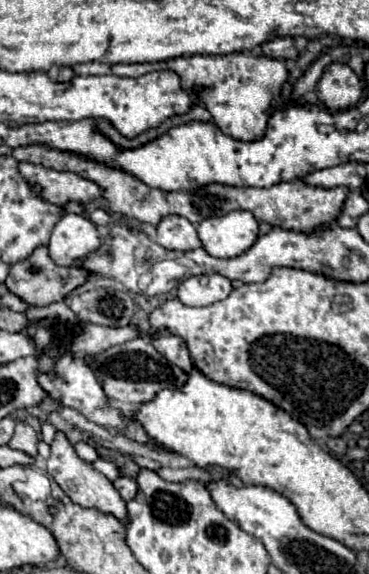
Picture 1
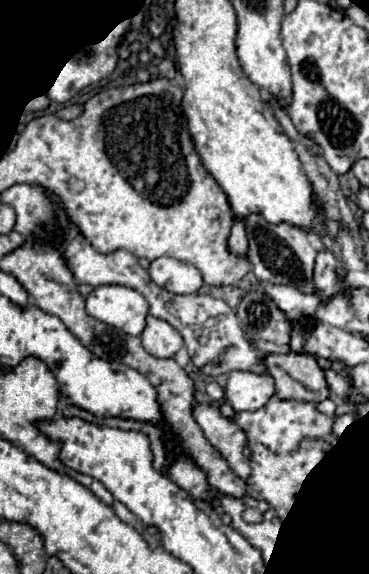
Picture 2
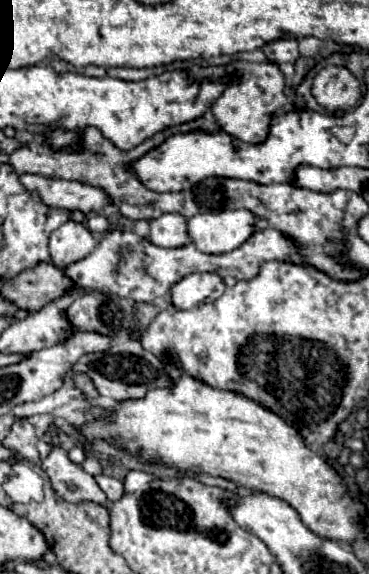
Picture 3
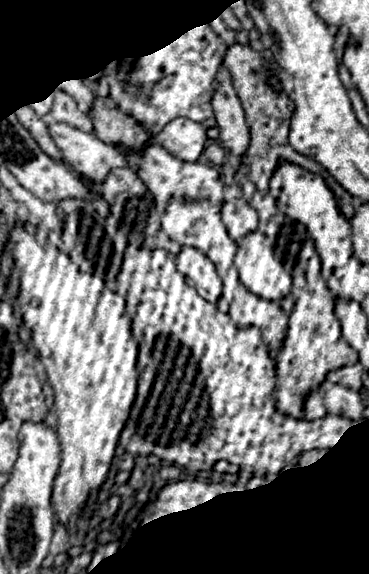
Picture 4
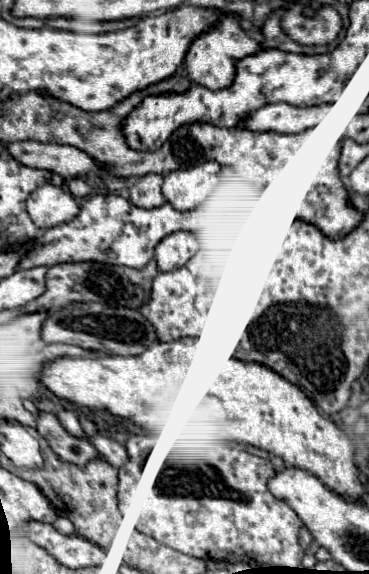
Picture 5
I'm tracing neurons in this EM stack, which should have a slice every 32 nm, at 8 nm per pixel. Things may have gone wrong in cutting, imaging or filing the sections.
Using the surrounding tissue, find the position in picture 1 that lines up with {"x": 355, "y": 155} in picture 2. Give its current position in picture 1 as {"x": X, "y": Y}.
{"x": 138, "y": 494}

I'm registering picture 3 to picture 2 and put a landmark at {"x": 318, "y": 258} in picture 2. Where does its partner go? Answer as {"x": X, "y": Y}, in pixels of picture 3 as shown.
{"x": 97, "y": 392}

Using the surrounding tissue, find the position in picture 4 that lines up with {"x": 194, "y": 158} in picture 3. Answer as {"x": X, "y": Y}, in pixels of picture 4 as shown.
{"x": 314, "y": 206}

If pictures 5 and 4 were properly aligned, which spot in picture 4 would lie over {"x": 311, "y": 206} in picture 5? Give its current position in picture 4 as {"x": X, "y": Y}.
{"x": 293, "y": 367}

